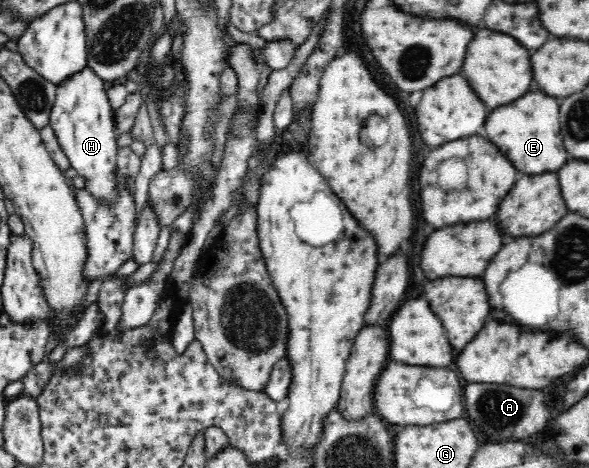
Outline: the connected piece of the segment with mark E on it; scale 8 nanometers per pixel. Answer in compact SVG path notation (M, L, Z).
M543 91L527 93L513 103L497 107L485 123L489 139L501 147L513 165L523 173L541 173L541 171L559 171L567 161L569 153L563 145L561 125L559 125L559 101Z

